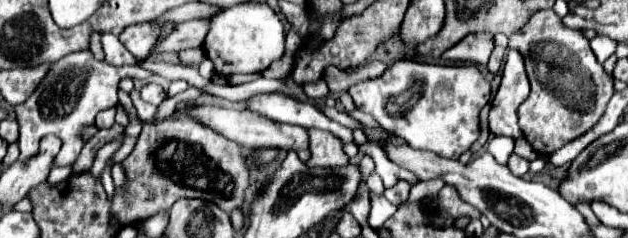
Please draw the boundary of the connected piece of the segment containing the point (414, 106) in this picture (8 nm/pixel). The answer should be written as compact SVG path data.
M399 60L399 62L393 62L383 76L369 80L365 84L355 84L347 92L361 112L371 114L381 128L397 134L411 148L431 150L441 158L457 160L479 138L479 112L491 98L491 82L475 64L435 66L435 64L415 62L415 60Z

